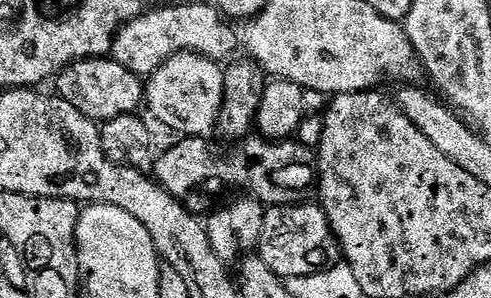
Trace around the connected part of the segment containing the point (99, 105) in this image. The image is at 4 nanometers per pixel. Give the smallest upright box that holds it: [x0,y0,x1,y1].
[54,58,145,122]

